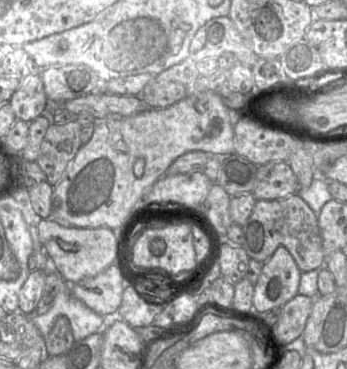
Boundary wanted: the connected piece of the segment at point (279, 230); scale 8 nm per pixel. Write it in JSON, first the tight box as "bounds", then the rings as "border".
{"bounds":[241,193,325,272],"border":[[[297,193],[282,199],[257,200],[250,217],[245,225],[241,227],[244,234],[242,247],[250,259],[265,262],[279,246],[283,246],[290,252],[301,272],[319,270],[325,265],[325,256],[317,215]]]}

